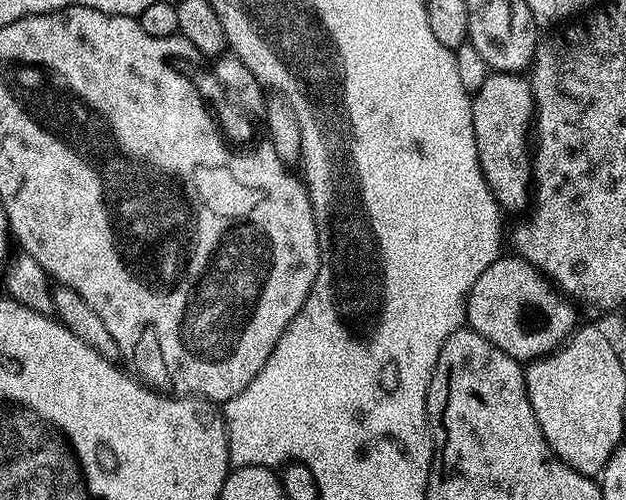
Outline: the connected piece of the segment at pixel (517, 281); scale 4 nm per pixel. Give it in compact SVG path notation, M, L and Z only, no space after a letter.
M518 256L510 257L499 257L477 276L477 284L467 294L466 325L509 356L520 360L544 358L575 333L576 303L551 285L536 266Z

